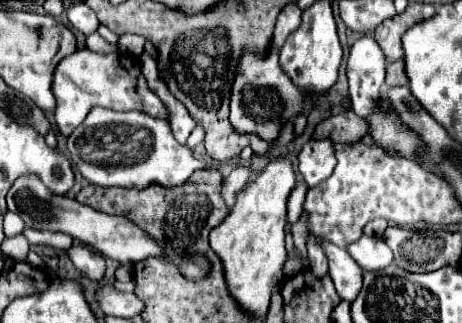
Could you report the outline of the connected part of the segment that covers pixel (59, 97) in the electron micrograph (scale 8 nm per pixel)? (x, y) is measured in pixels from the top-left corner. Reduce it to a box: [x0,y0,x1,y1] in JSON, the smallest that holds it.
[53,49,167,137]

